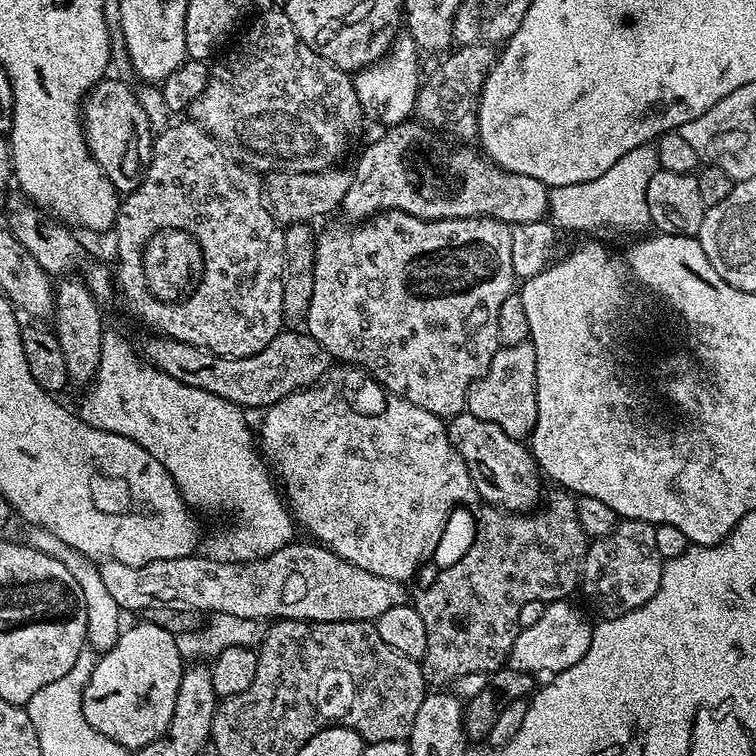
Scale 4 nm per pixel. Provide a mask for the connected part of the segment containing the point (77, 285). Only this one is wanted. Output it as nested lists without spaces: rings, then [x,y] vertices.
[[[64,278],[54,288],[54,331],[58,346],[62,346],[62,358],[66,358],[66,370],[73,385],[91,385],[96,378],[98,362],[102,358],[102,338],[106,331],[104,316],[100,313],[101,301],[90,294],[83,279]]]

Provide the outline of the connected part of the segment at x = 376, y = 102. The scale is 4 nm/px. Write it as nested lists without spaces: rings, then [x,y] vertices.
[[[407,34],[397,35],[388,55],[383,56],[377,64],[368,68],[361,68],[355,73],[352,85],[358,94],[360,109],[370,121],[377,120],[383,126],[401,124],[409,119],[416,111],[416,95],[420,92],[422,71],[420,72],[422,53],[414,42],[414,38]]]

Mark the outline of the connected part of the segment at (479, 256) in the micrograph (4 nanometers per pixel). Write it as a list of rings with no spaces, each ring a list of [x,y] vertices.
[[[395,210],[379,212],[377,216],[363,221],[359,226],[349,227],[347,223],[339,223],[330,225],[316,238],[314,298],[310,302],[310,310],[306,317],[308,335],[314,337],[337,361],[368,369],[376,377],[376,381],[383,384],[388,391],[403,400],[414,402],[414,406],[422,406],[422,410],[430,410],[430,414],[451,418],[465,411],[470,386],[475,380],[487,374],[490,370],[490,362],[494,362],[494,354],[502,346],[498,334],[498,310],[502,307],[502,302],[506,302],[506,298],[513,295],[514,285],[517,283],[514,262],[510,262],[511,227],[485,216],[423,220],[414,218],[414,214]]]

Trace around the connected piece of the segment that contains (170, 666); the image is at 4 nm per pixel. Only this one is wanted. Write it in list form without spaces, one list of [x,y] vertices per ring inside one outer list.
[[[139,623],[133,628],[125,627],[113,648],[97,659],[94,674],[90,674],[82,694],[82,714],[86,722],[121,749],[144,748],[170,726],[174,701],[178,698],[178,682],[182,682],[186,667],[180,655],[179,639],[172,636],[170,630]]]

